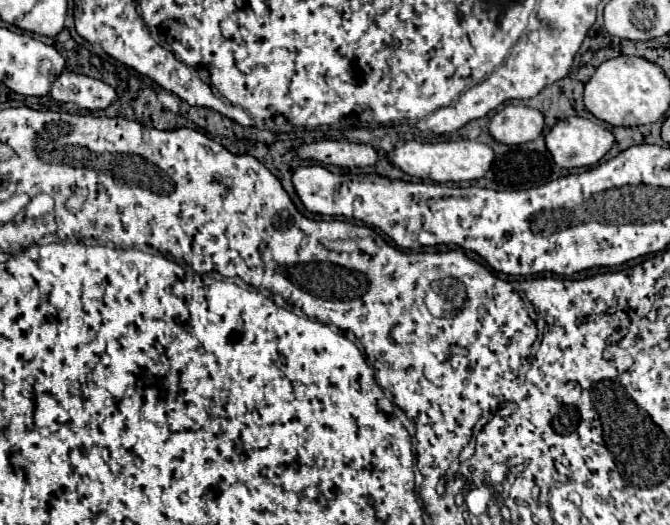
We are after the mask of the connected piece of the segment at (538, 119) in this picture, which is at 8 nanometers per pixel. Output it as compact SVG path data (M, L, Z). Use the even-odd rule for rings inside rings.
M506 105L502 111L496 111L488 121L488 133L498 143L520 145L534 141L544 129L544 115L536 109L522 105Z

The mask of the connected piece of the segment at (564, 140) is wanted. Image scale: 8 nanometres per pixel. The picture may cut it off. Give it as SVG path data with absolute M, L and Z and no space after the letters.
M568 117L564 121L558 121L548 133L546 133L546 149L550 151L550 155L554 157L558 167L566 167L566 169L574 169L574 167L588 167L598 163L612 147L614 137L608 129L600 127L598 123L592 123L590 119L584 117Z

